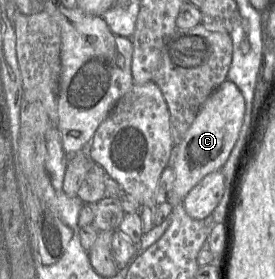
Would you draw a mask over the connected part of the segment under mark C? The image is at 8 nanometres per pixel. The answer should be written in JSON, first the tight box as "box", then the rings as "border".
{"box":[174,79,245,204],"border":[[[226,79],[200,107],[195,120],[178,145],[174,163],[175,204],[183,202],[187,194],[206,175],[221,171],[238,139],[243,123],[245,102],[237,85]]]}

